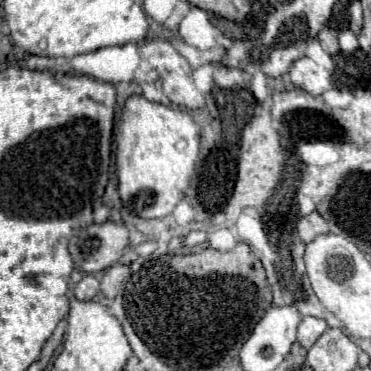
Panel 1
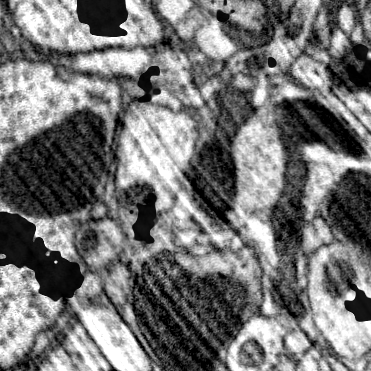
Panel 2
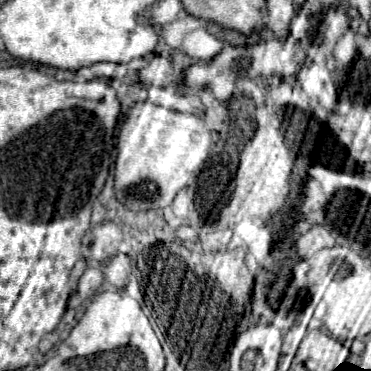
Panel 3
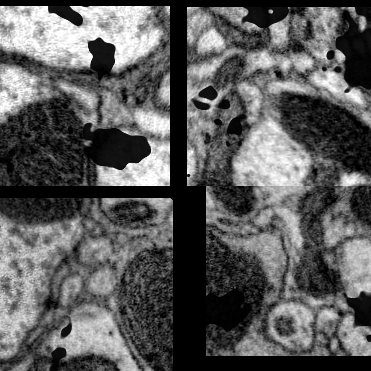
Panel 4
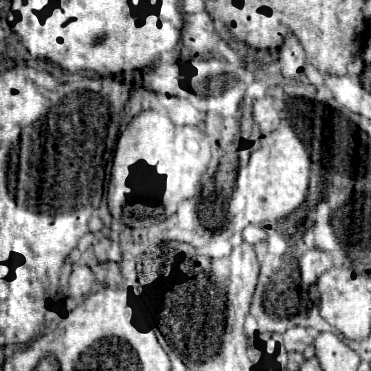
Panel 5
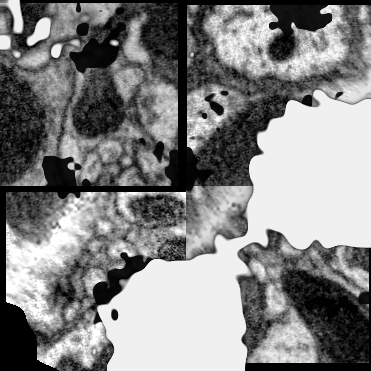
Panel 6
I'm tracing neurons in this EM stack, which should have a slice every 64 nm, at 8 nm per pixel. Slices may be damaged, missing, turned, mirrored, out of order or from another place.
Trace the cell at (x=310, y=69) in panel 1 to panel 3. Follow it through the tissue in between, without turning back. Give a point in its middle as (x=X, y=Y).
(x=317, y=81)

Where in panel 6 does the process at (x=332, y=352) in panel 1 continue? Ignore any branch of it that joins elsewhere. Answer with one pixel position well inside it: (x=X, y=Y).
(x=158, y=171)

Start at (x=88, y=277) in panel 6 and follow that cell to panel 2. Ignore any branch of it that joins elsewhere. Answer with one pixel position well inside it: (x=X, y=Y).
(x=91, y=285)

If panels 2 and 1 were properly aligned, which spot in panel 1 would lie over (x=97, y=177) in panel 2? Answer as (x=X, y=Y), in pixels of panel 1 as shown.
(x=97, y=181)

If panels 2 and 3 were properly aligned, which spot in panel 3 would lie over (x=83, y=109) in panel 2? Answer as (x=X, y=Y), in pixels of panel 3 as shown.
(x=70, y=111)

